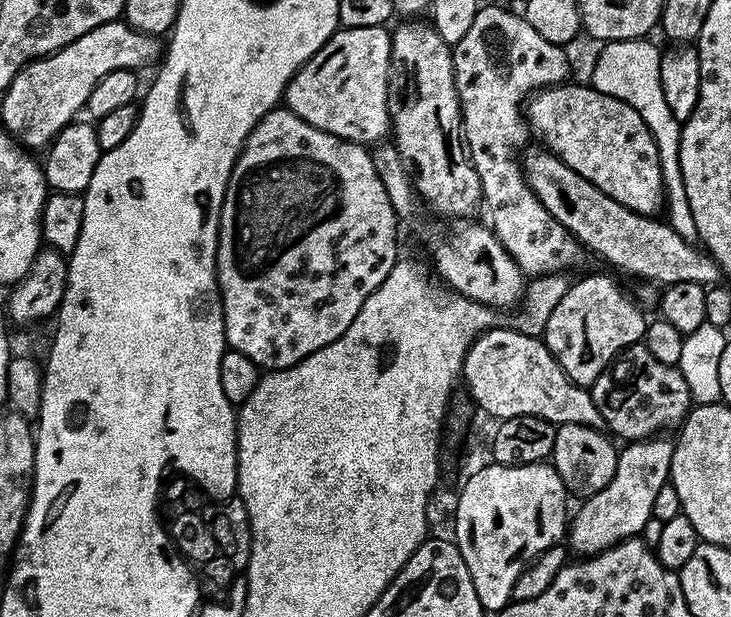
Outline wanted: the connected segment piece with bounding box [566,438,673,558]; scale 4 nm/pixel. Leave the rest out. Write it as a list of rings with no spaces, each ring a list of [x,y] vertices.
[[[649,438],[628,442],[619,449],[616,458],[614,478],[606,482],[598,494],[587,497],[580,509],[575,509],[566,528],[566,544],[576,551],[580,558],[597,556],[623,540],[639,537],[640,532],[652,520],[654,498],[664,484],[669,483],[672,474],[673,441]]]

